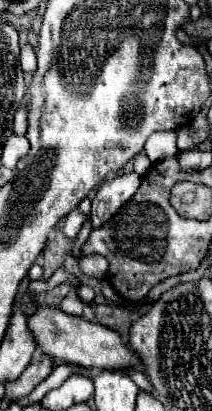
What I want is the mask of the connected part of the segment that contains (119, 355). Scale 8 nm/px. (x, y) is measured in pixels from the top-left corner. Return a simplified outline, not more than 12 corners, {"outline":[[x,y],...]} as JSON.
{"outline":[[38,306],[28,328],[50,358],[126,370],[118,332]]}

